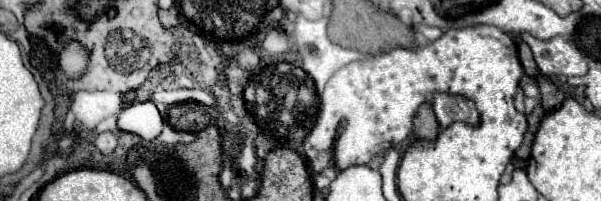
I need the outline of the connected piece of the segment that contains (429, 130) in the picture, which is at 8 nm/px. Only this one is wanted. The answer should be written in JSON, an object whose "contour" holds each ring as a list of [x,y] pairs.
{"contour":[[[429,103],[421,105],[417,117],[415,117],[415,139],[425,139],[425,141],[435,141],[439,135],[439,123],[435,119],[435,113]]]}

